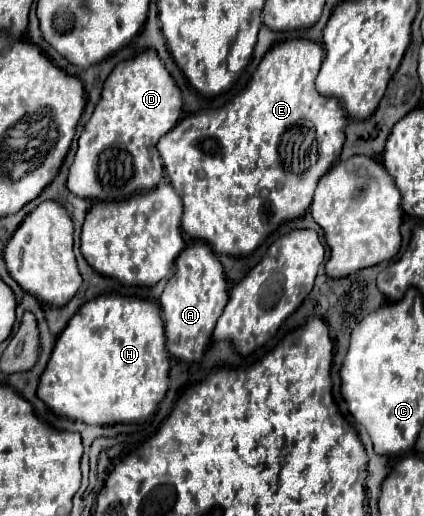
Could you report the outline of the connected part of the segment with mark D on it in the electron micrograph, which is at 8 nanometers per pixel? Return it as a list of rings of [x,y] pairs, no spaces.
[[[148,49],[132,59],[120,61],[108,75],[102,97],[90,121],[84,125],[84,133],[78,139],[78,151],[74,155],[74,163],[68,173],[66,187],[82,199],[98,199],[98,201],[126,199],[138,191],[154,189],[162,181],[162,171],[164,171],[156,143],[180,119],[182,119],[182,93],[174,85],[174,79],[166,71],[156,51]]]

